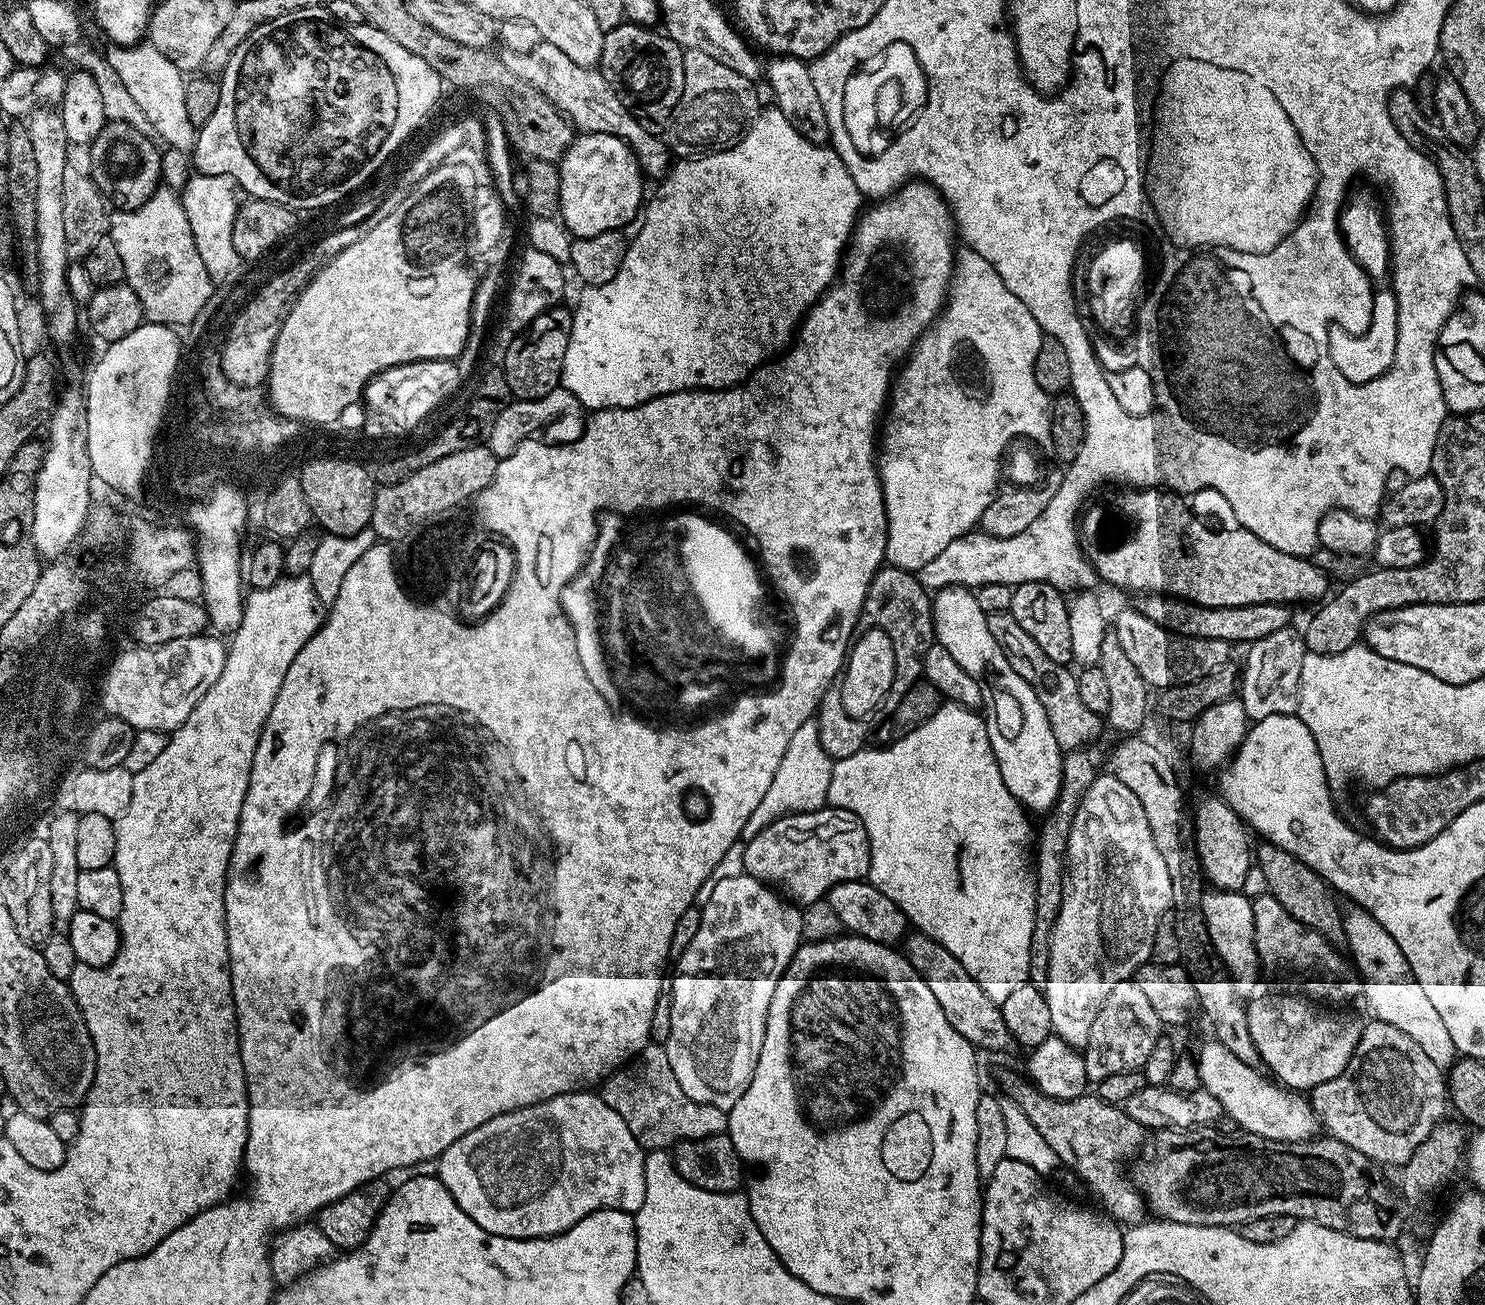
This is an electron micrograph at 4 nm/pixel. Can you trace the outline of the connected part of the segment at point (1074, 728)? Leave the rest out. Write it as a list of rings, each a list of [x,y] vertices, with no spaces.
[[[990,612],[988,613],[988,629],[990,634],[1002,646],[1010,666],[1026,678],[1030,690],[1038,694],[1038,702],[1042,702],[1042,710],[1046,710],[1046,718],[1050,722],[1050,730],[1054,730],[1054,738],[1058,738],[1058,746],[1061,750],[1089,747],[1100,736],[1100,724],[1102,728],[1102,716],[1099,712],[1091,712],[1082,703],[1078,695],[1077,673],[1067,664],[1053,662],[1044,651],[1038,647],[1038,642],[1014,622],[1011,612]]]

